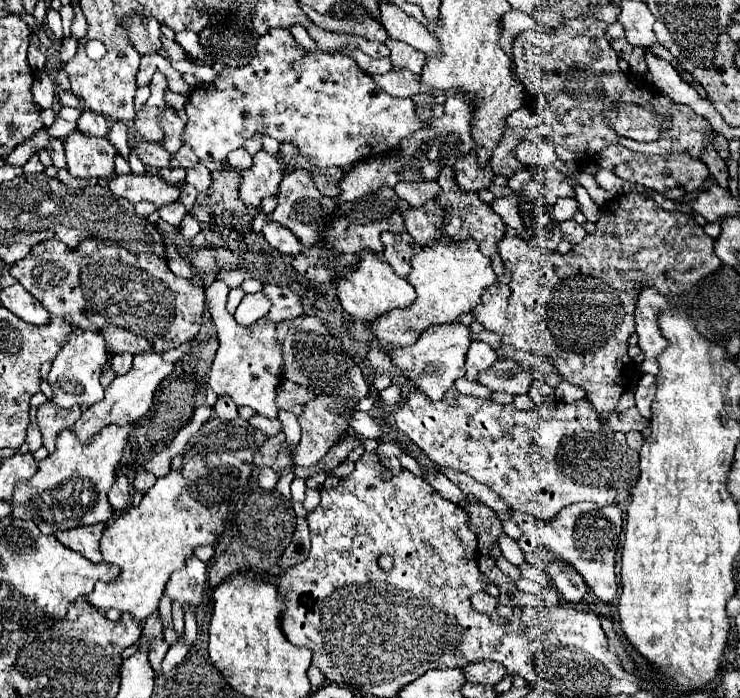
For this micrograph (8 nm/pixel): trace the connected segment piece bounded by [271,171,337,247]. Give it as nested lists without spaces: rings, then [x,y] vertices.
[[[291,171],[289,175],[283,177],[279,193],[277,193],[279,205],[275,207],[271,219],[277,221],[279,225],[287,227],[293,231],[293,235],[303,243],[303,247],[315,245],[321,237],[321,233],[327,229],[327,219],[331,219],[331,215],[335,213],[337,201],[323,197],[317,187],[313,185],[311,177],[307,171]]]

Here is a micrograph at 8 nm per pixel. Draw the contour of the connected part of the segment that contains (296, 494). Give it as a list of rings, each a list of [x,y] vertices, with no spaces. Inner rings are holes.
[[[295,478],[291,483],[291,495],[295,501],[303,502],[306,496],[306,480]]]

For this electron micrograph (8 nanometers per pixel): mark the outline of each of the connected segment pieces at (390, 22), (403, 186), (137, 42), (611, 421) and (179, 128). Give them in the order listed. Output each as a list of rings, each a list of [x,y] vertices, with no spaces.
[[[379,1],[379,9],[381,9],[381,23],[387,29],[389,37],[423,51],[427,57],[431,53],[439,55],[439,41],[435,41],[433,33],[429,33],[419,21],[405,15],[403,9],[399,9],[389,1]]]
[[[399,181],[395,185],[395,193],[403,201],[407,201],[411,207],[421,207],[427,201],[435,199],[435,195],[439,193],[439,185],[437,185],[437,181],[419,181],[419,183]]]
[[[131,15],[131,17],[123,17],[119,25],[127,31],[129,43],[141,55],[151,55],[161,49],[161,31],[157,19],[145,15]]]
[[[631,407],[623,413],[611,413],[607,419],[603,419],[611,429],[615,431],[623,431],[627,433],[629,429],[635,429],[635,431],[641,431],[649,425],[649,421],[645,417],[641,417],[641,413],[637,411],[637,407]]]
[[[165,109],[159,113],[159,125],[165,133],[163,149],[169,153],[175,153],[181,147],[181,133],[185,129],[185,123],[177,117],[177,113],[173,109]]]

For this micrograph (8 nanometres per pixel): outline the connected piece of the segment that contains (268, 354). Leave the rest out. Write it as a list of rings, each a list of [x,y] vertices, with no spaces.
[[[213,281],[205,289],[205,307],[211,311],[213,321],[217,325],[219,333],[219,351],[215,355],[211,375],[209,375],[209,387],[215,391],[217,397],[229,395],[235,405],[247,405],[255,413],[265,415],[269,419],[277,417],[275,407],[275,389],[281,383],[281,345],[277,343],[275,325],[267,323],[267,319],[259,319],[259,323],[251,327],[241,327],[233,315],[227,313],[225,301],[227,301],[229,287],[223,281]]]

